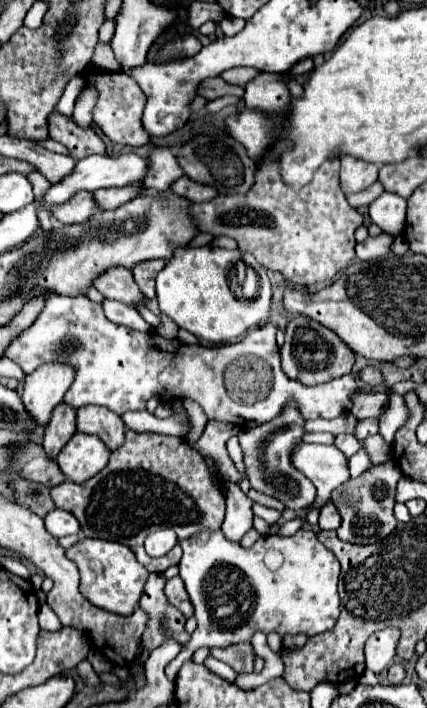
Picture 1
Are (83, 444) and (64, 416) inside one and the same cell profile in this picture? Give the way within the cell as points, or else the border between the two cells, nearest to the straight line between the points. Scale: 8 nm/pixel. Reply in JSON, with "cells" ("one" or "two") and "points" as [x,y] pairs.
{"cells":"two","points":[[56,461],[58,455],[60,454],[60,451],[66,446],[66,443],[70,442],[70,439],[73,439],[73,436],[77,432]]}

